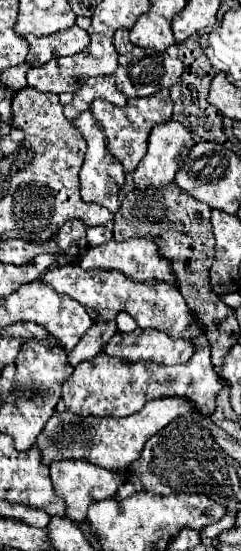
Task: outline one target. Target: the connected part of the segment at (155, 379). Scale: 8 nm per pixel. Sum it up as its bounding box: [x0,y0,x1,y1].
[64,336,222,418]

